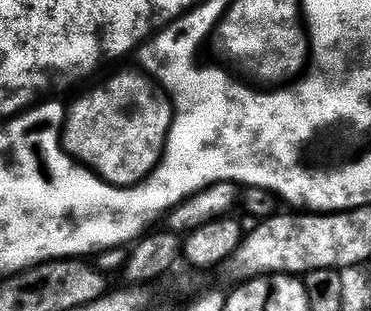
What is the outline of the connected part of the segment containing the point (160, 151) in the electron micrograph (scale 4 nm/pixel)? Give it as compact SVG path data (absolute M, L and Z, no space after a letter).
M120 73L109 79L105 85L89 91L85 97L80 97L67 110L64 130L61 133L63 150L79 165L88 165L88 173L94 175L104 187L118 187L122 191L141 189L154 177L154 167L160 165L164 158L164 148L168 146L168 136L172 130L174 110L172 99L157 82L147 73Z

